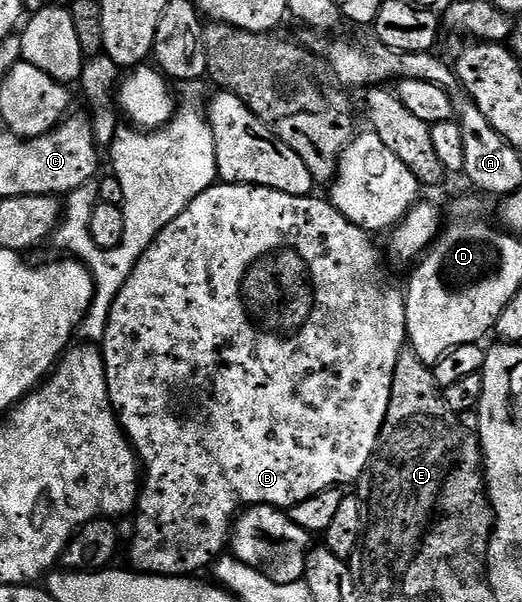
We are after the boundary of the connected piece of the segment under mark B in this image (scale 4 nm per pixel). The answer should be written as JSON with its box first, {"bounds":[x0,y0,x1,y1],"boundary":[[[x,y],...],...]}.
{"bounds":[102,182,408,577],"boundary":[[[217,182],[201,195],[148,246],[134,265],[126,285],[114,297],[102,354],[108,396],[116,410],[116,420],[136,450],[142,464],[142,486],[135,508],[131,566],[145,575],[192,577],[203,567],[211,568],[225,554],[234,530],[234,520],[242,508],[278,507],[291,509],[295,503],[314,497],[326,489],[352,483],[369,470],[372,455],[390,405],[394,365],[408,343],[405,292],[388,280],[380,268],[380,255],[372,244],[373,236],[354,225],[327,198],[291,195],[269,187],[251,187],[248,183]]]}

